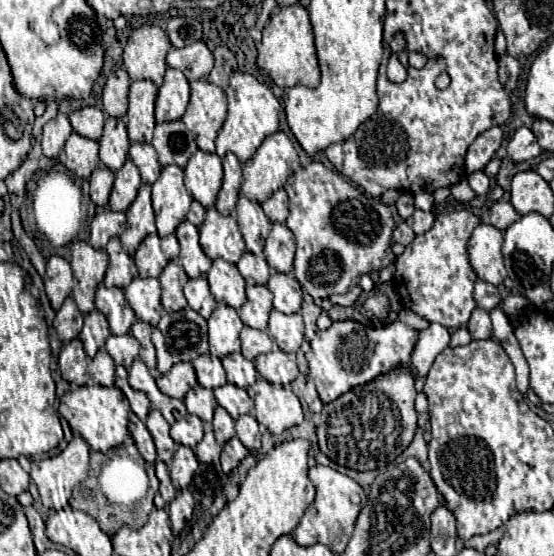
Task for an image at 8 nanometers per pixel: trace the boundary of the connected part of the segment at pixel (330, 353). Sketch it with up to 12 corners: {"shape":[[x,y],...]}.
{"shape":[[335,321],[311,341],[323,403],[399,365],[417,331]]}

